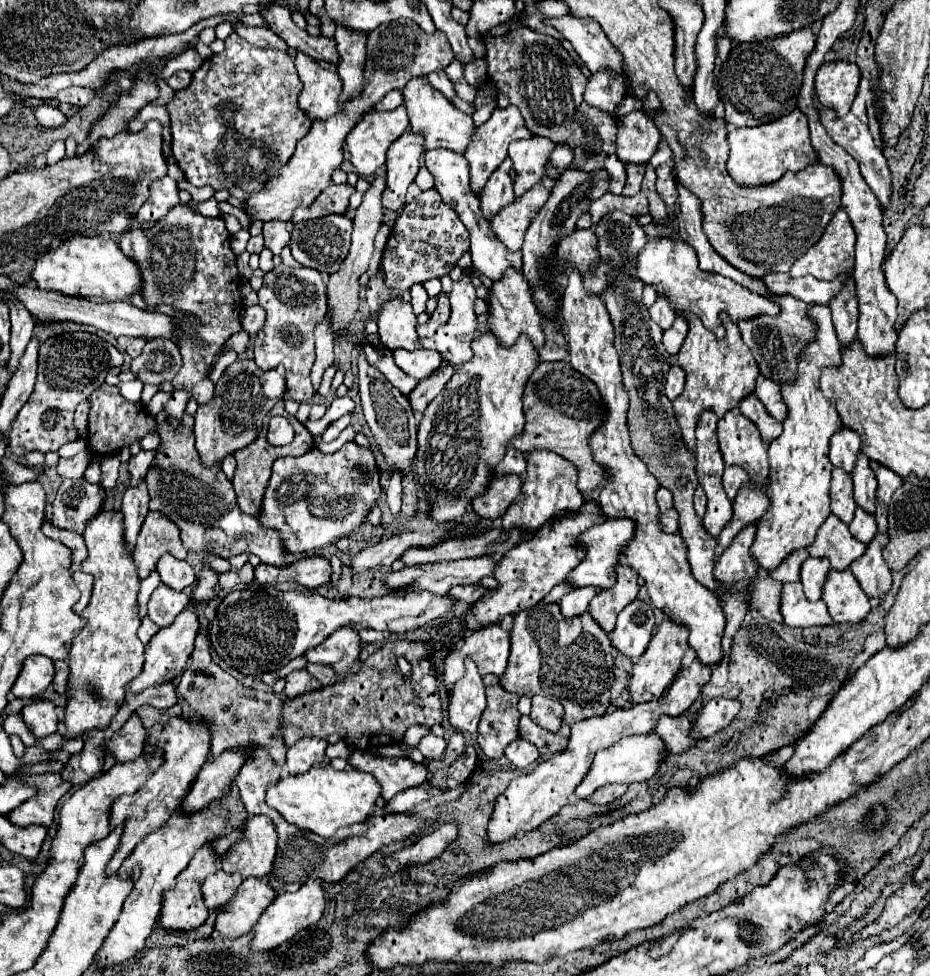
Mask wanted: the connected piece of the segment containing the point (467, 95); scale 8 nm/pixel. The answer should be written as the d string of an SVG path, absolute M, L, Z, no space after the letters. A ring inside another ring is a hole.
M455 81L453 87L455 87L457 97L461 97L461 99L465 99L465 101L473 101L473 99L475 99L475 91L477 91L477 89L471 87L469 83L465 83L465 81Z

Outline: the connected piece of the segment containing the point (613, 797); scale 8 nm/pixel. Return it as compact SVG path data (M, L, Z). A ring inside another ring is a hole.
M603 785L601 789L597 789L597 793L587 797L587 801L595 805L609 805L617 801L625 791L627 791L627 785Z

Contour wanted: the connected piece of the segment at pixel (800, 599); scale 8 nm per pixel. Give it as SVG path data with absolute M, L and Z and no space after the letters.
M801 583L783 585L781 595L781 615L783 623L789 627L823 627L833 625L827 605L823 601L811 603L801 589Z

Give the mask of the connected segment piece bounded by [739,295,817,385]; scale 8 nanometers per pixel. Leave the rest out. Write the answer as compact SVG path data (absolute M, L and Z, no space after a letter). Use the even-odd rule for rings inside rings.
M781 295L773 299L777 305L781 305L781 313L777 317L757 317L755 321L743 321L743 325L739 325L741 335L745 345L749 347L749 351L753 353L757 365L759 365L759 373L763 377L769 377L775 383L795 383L797 379L797 361L799 361L799 353L803 353L803 349L813 343L817 339L815 333L815 321L811 321L811 317L807 315L811 305L803 303L791 295ZM779 325L785 325L787 329L775 329Z

